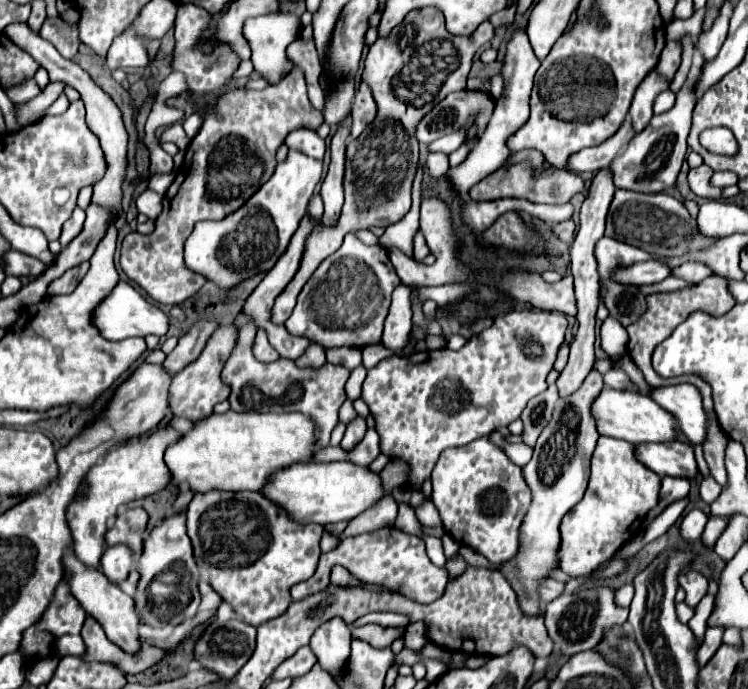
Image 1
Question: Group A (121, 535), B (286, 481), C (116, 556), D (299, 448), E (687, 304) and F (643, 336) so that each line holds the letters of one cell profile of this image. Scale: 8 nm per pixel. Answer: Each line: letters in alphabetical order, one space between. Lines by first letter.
A
B
C
D
E F

